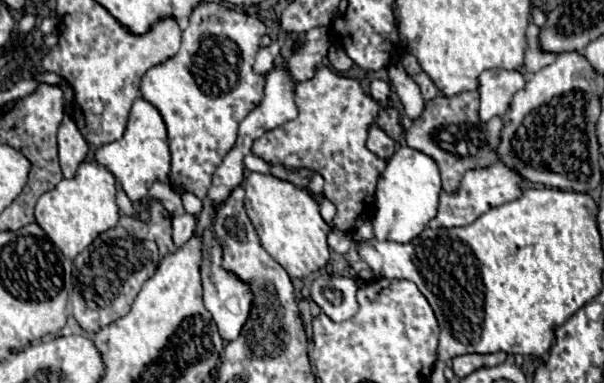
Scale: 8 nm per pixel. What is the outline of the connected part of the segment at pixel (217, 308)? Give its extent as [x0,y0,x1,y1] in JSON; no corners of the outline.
[201,237,253,341]

